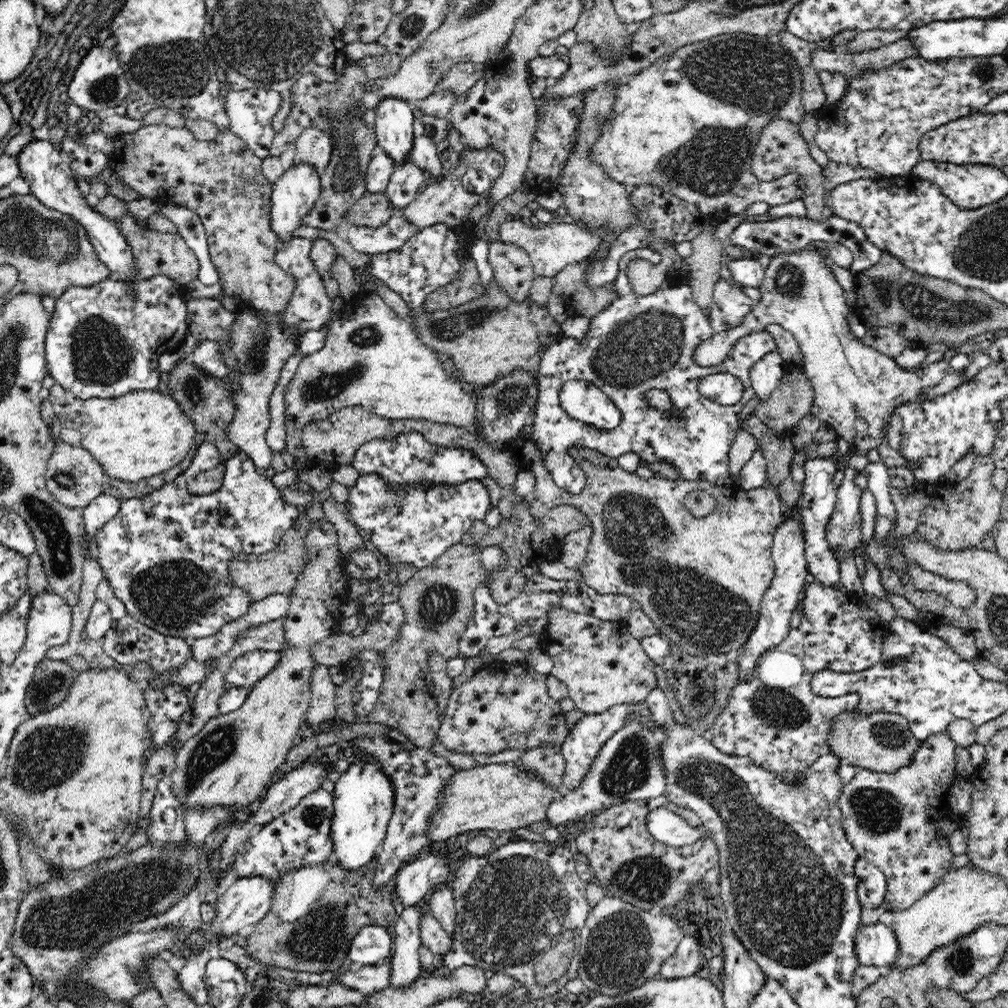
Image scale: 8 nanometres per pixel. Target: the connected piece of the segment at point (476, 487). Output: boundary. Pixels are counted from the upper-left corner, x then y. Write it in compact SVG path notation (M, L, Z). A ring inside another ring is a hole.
M360 474L355 482L355 485L349 487L348 498L342 506L343 511L346 514L349 514L349 518L352 518L352 520L354 520L353 522L356 522L356 526L360 526L364 532L370 534L370 540L374 543L374 546L378 548L378 552L380 552L382 556L385 555L390 564L394 564L395 572L397 572L395 565L398 563L407 562L408 564L414 564L414 566L418 567L418 569L425 568L425 566L432 564L434 560L439 556L442 556L442 554L444 554L450 546L460 543L464 533L468 532L471 525L476 522L476 520L484 520L484 516L486 516L486 512L490 510L490 507L490 495L488 494L488 490L484 488L480 481L472 480L462 482L462 484L455 486L448 486L447 484L434 484L434 486L428 485L426 487L420 484L410 484L399 488L389 488L389 486L387 486L387 482L385 482L379 474Z

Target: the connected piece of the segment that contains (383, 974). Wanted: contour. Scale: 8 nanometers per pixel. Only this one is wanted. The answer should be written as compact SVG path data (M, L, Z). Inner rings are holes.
M390 963L364 965L358 971L342 970L334 977L336 983L369 995L389 986Z

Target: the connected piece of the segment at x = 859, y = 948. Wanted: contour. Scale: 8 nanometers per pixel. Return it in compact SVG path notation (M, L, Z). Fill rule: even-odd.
M876 923L861 926L854 932L854 951L861 965L875 966L883 971L893 968L898 958L898 939L892 927Z

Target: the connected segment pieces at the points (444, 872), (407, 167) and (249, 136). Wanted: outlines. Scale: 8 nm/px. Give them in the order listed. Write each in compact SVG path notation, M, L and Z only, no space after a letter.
M436 853L406 863L396 875L395 892L402 905L408 908L425 903L436 887L448 883L451 864L448 856Z
M406 159L392 173L384 195L388 197L390 205L402 209L416 200L418 196L416 190L422 186L424 180L426 180L424 171L412 159Z
M244 89L241 91L230 90L225 98L225 111L230 121L229 129L246 143L254 155L258 155L260 158L269 156L270 144L276 134L271 121L272 116L280 110L280 106L283 104L281 94L268 89Z

